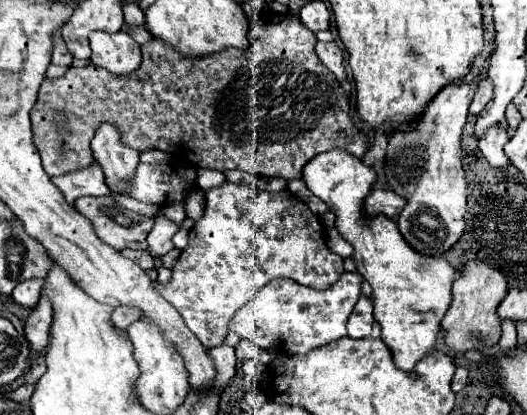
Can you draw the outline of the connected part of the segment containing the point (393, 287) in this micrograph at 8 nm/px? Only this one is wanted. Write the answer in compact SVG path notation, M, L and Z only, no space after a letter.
M331 149L311 159L307 169L303 169L303 181L309 191L329 205L337 217L335 229L353 245L353 261L373 289L373 315L383 327L381 337L391 349L395 365L415 377L415 365L437 345L441 319L451 303L455 271L443 257L425 257L417 253L399 233L397 223L387 215L367 217L363 203L371 193L375 177L377 175L371 167L345 149Z

